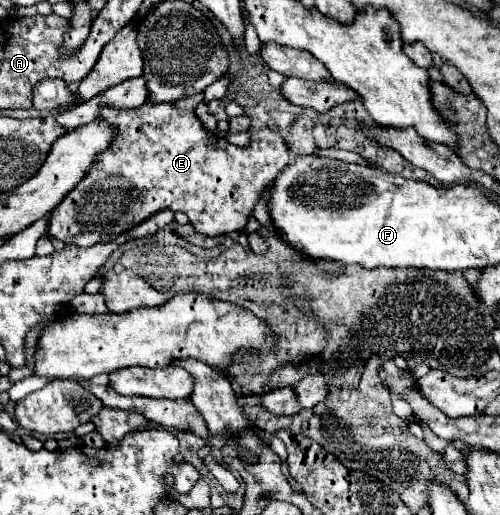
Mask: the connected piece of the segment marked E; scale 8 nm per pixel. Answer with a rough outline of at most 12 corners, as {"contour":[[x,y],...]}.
{"contour":[[104,109],[120,131],[54,209],[52,237],[110,241],[162,209],[246,229],[290,163],[192,109]]}

